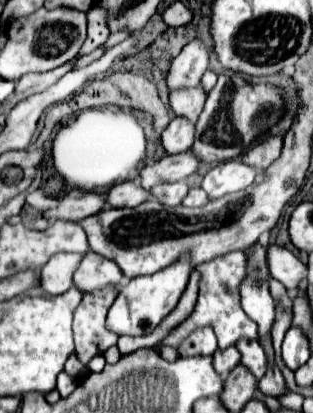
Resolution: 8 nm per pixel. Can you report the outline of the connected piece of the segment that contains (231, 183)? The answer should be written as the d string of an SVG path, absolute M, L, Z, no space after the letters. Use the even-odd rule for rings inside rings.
M228 160L218 166L214 166L202 180L202 188L210 196L210 200L216 200L220 196L238 192L242 188L248 188L256 178L256 168L250 164L244 164L240 160Z

